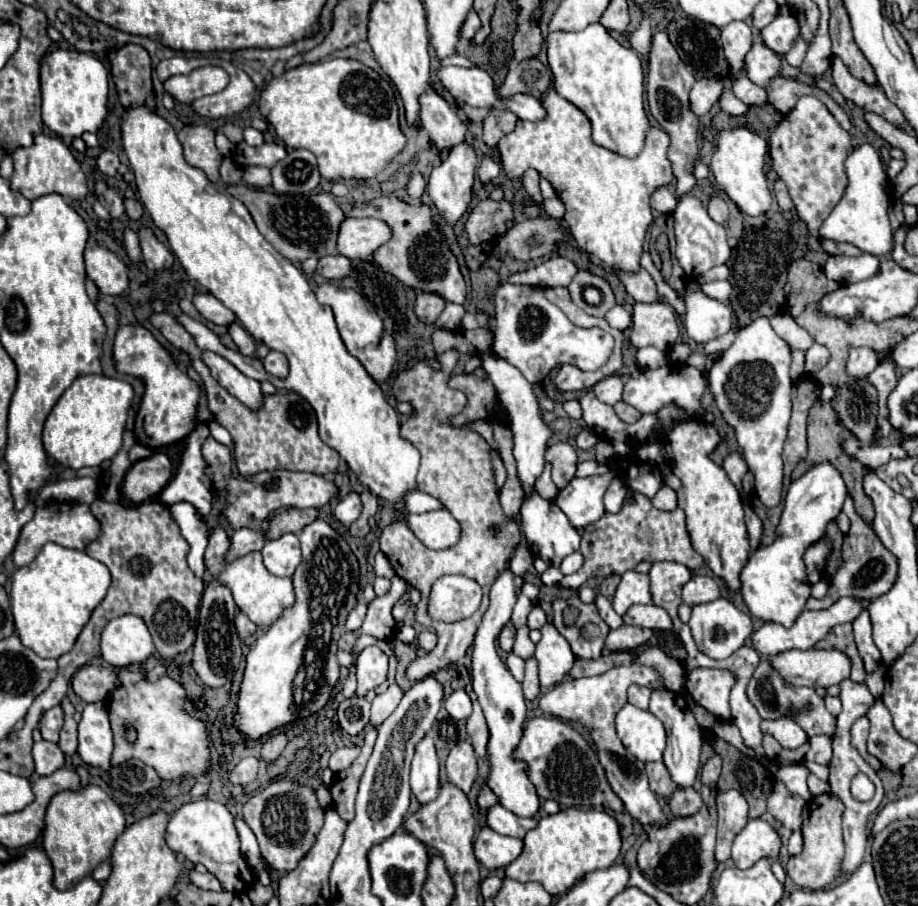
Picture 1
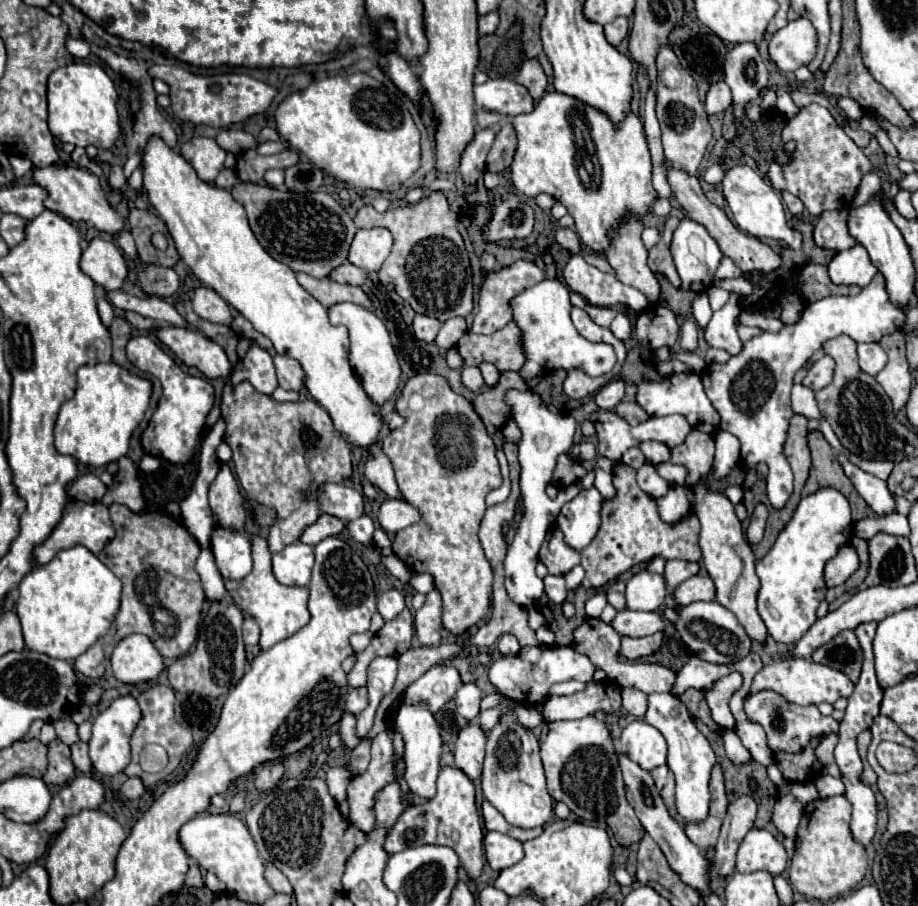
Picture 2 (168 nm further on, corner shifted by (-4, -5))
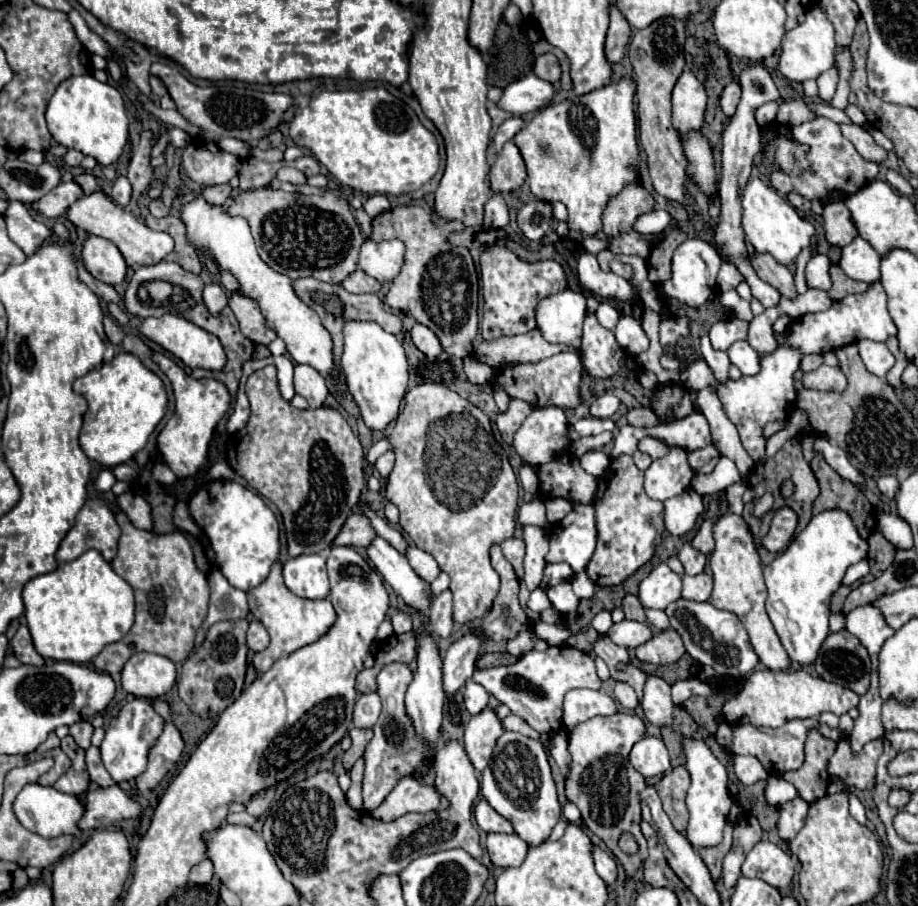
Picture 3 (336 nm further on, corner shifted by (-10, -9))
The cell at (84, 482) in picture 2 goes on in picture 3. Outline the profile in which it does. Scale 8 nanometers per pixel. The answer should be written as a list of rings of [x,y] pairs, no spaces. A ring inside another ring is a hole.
[[[103,469],[103,471],[97,475],[97,479],[95,479],[95,491],[105,493],[105,491],[109,491],[109,489],[113,487],[115,481],[117,481],[117,479],[113,477],[113,473],[111,473],[109,469]]]

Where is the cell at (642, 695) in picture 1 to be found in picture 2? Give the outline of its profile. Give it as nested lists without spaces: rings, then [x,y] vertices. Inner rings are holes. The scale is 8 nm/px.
[[[623,687],[621,689],[621,703],[623,703],[623,709],[627,713],[637,715],[637,717],[643,717],[645,715],[645,709],[647,709],[647,695],[641,693],[639,689]]]

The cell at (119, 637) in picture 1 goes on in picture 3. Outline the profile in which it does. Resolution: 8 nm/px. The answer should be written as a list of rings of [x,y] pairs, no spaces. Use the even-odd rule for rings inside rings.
[[[135,653],[121,671],[121,685],[135,697],[155,699],[175,685],[175,665],[157,653]]]

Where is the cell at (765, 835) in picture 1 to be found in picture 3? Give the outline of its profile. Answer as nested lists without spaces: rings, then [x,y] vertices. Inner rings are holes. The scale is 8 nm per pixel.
[[[759,841],[747,853],[747,859],[743,863],[743,875],[759,877],[777,889],[785,889],[795,875],[795,863],[775,843]]]

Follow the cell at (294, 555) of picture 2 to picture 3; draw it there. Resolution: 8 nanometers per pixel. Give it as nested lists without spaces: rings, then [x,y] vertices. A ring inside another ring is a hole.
[[[321,553],[299,555],[285,561],[283,579],[289,591],[305,599],[323,599],[329,593],[325,557]]]

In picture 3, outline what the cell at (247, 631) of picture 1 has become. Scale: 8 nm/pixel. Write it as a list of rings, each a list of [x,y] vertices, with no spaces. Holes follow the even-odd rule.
[[[251,619],[249,631],[247,631],[247,645],[251,651],[263,651],[269,645],[269,633],[263,627],[261,621]]]

